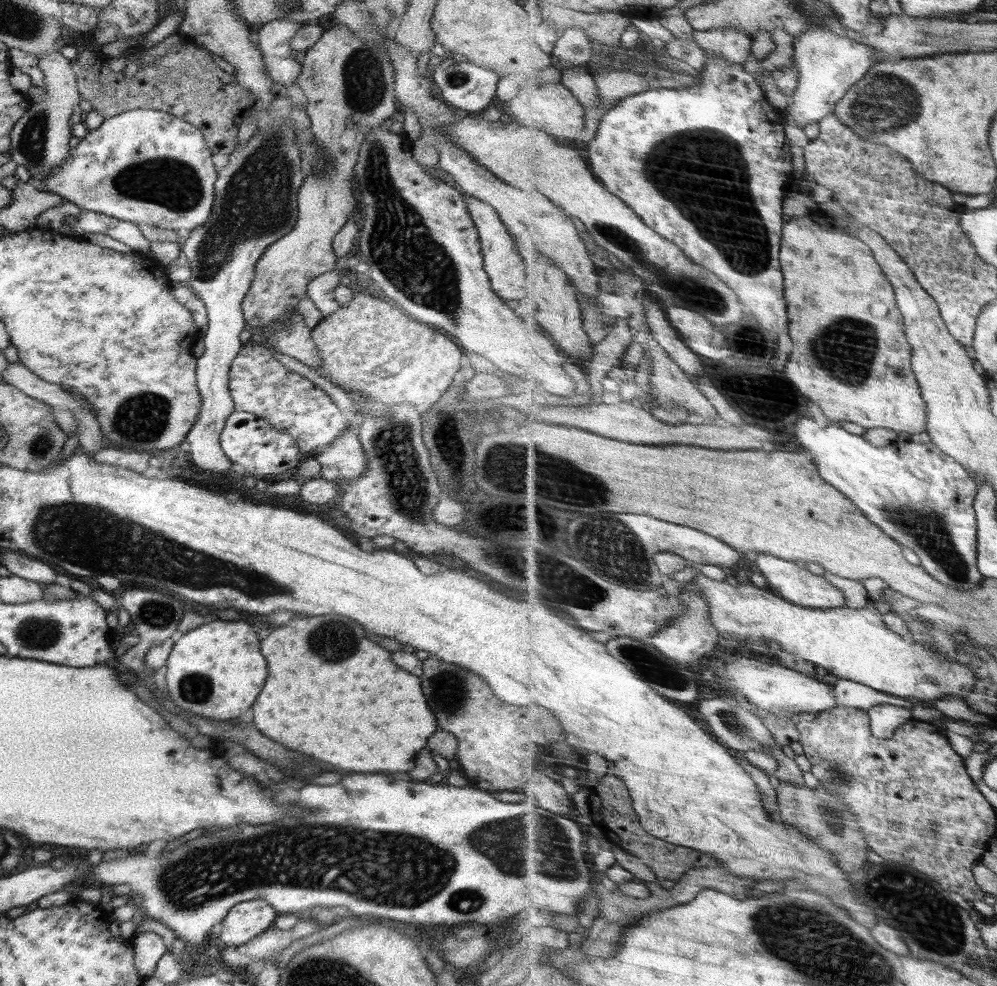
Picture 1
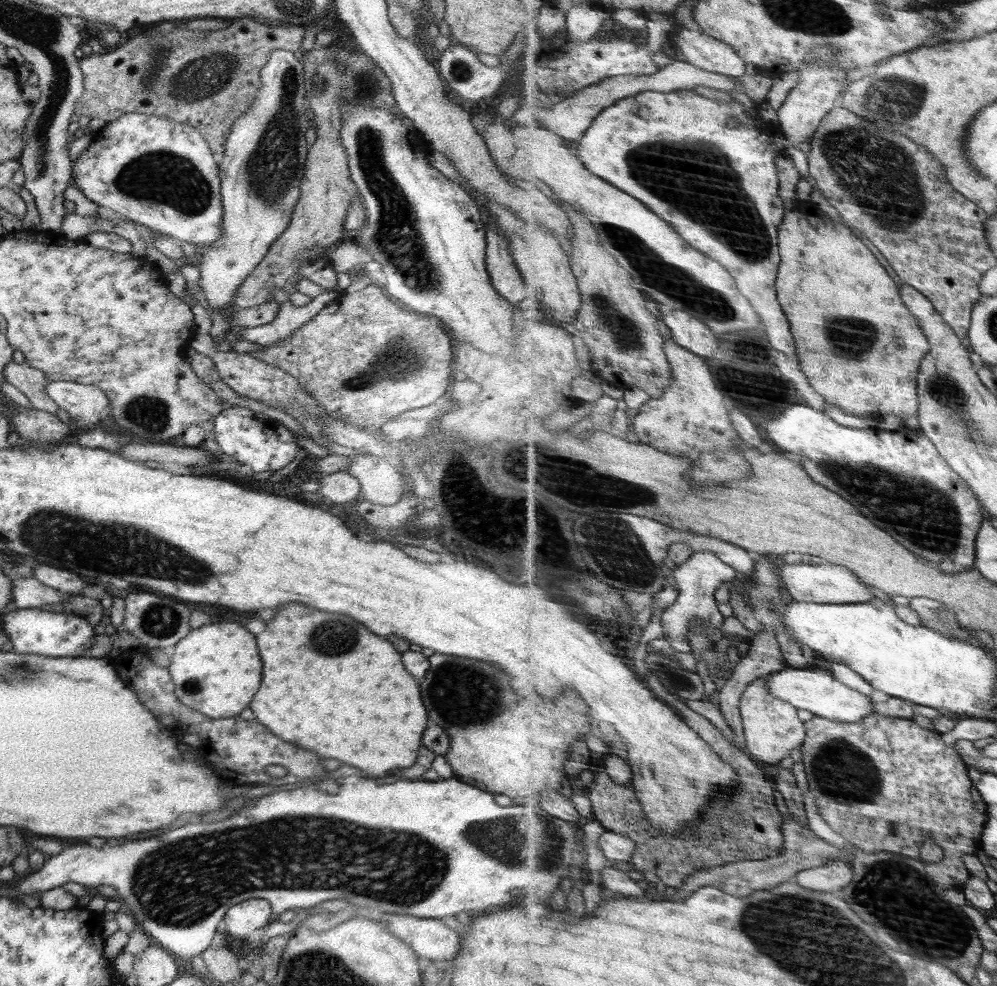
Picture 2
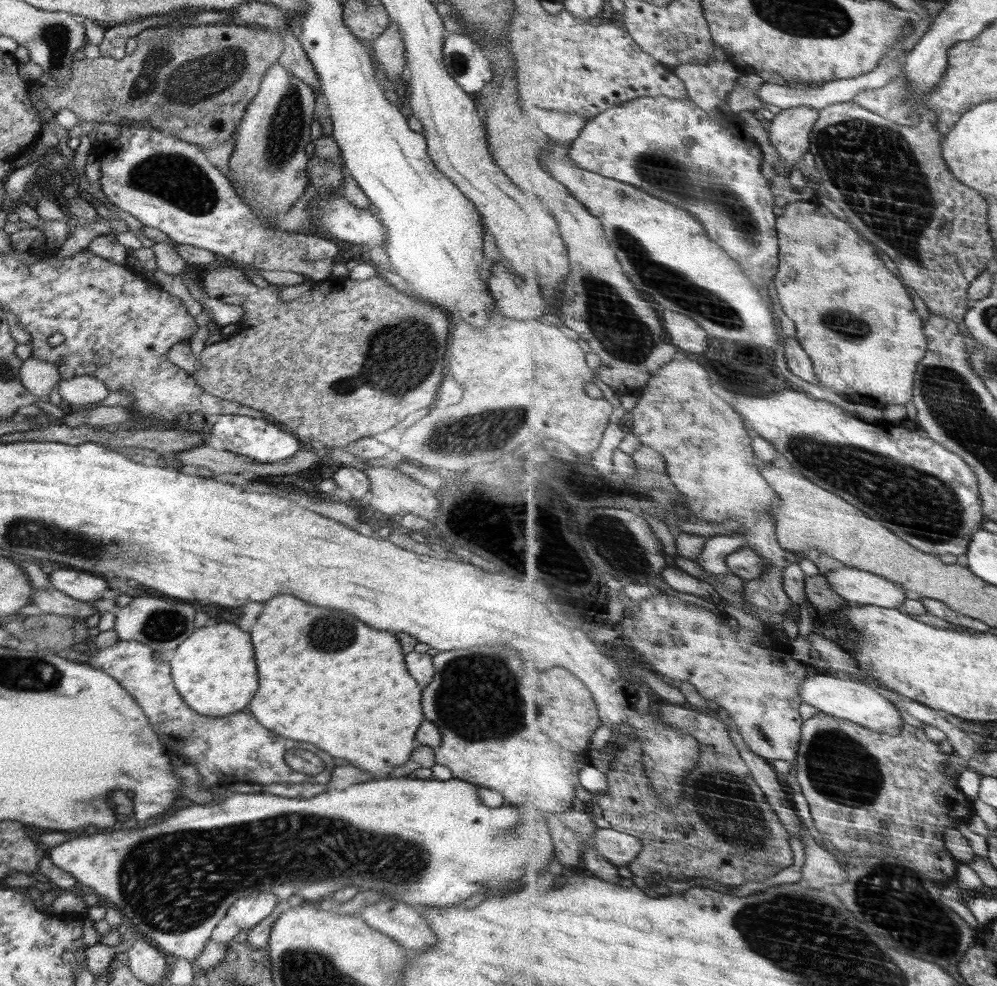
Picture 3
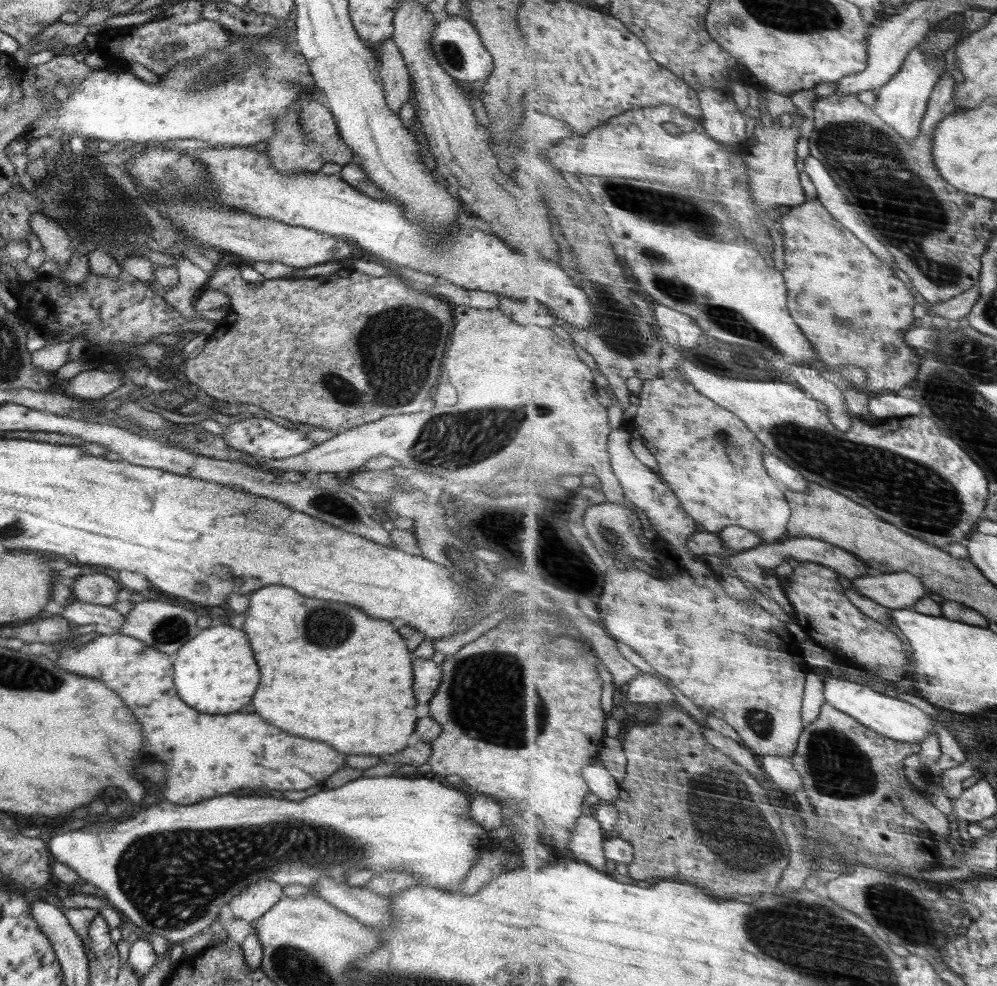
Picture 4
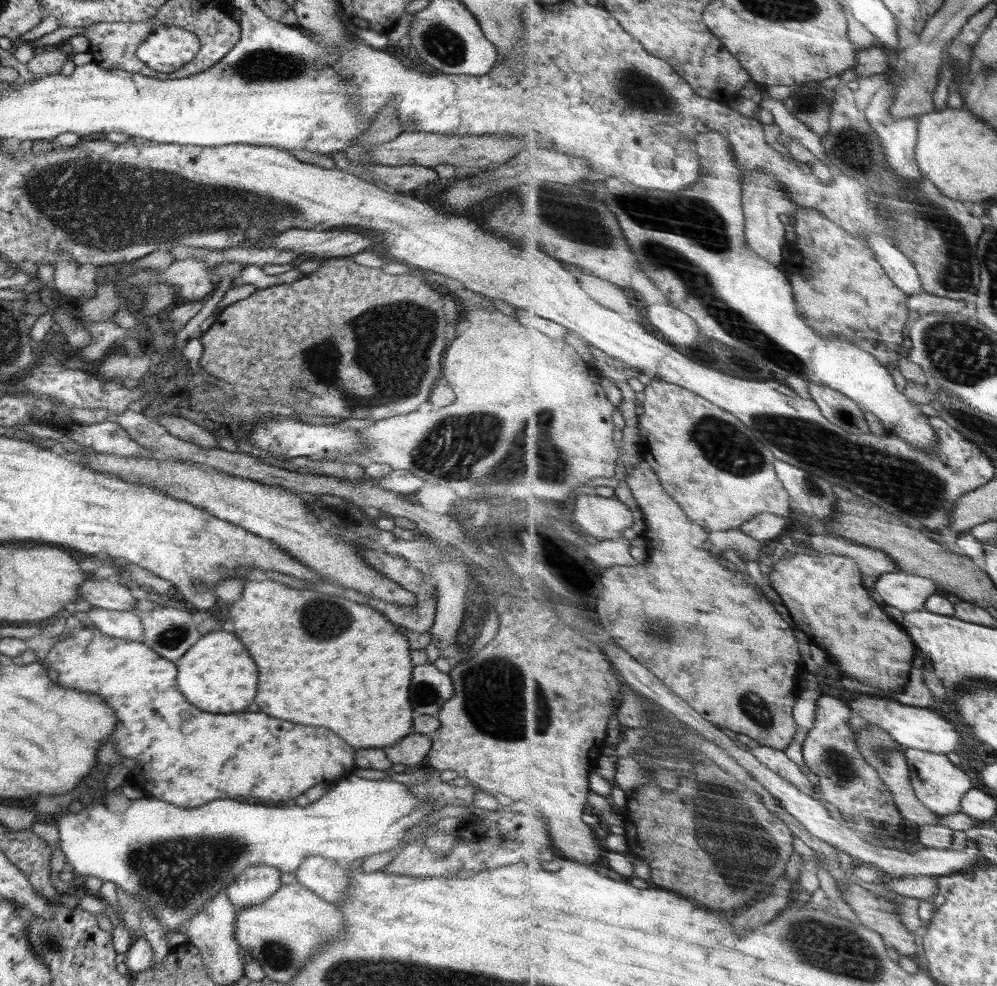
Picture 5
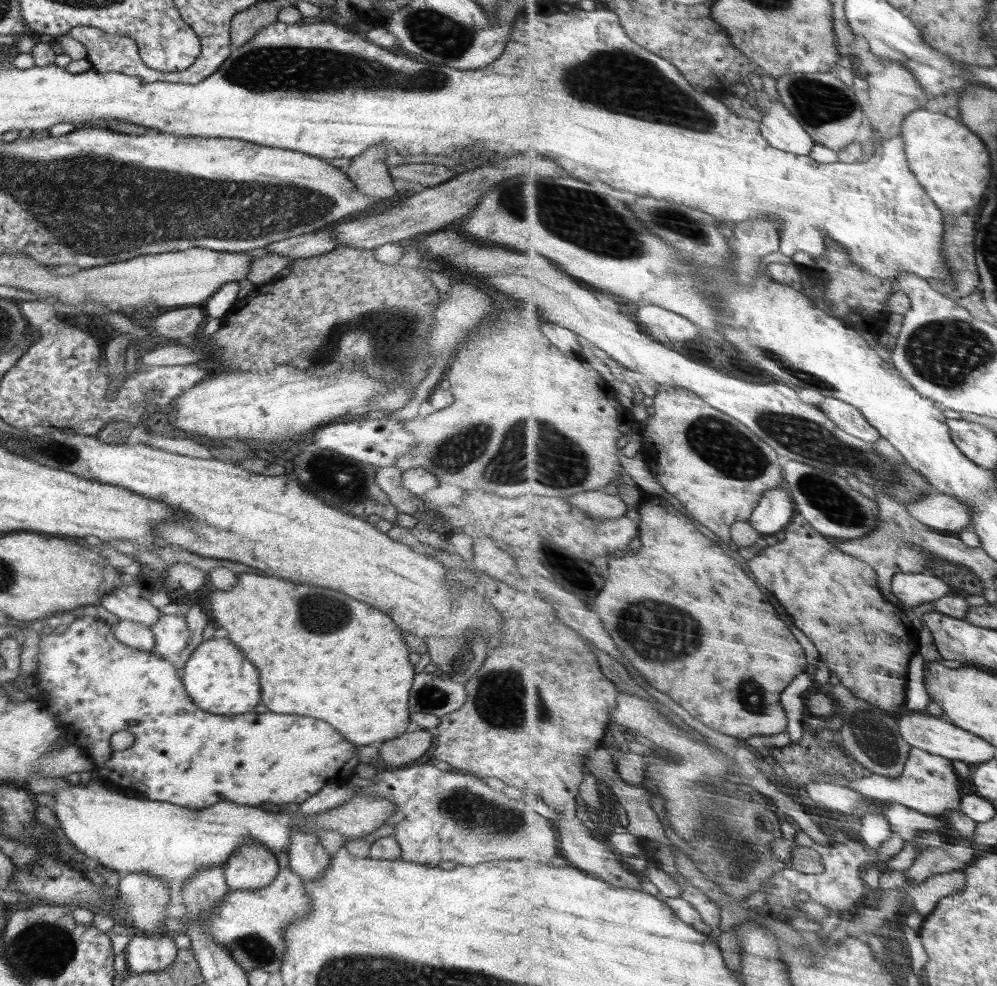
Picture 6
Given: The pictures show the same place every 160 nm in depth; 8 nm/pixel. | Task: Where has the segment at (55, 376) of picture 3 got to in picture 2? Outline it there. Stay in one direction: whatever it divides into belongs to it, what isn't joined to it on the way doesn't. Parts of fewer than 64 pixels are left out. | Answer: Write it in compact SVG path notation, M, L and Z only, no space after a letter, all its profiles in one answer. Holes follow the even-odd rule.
M12 361L4 368L4 377L6 382L29 398L35 410L57 414L59 406L46 393L49 381L42 371L27 366L26 363L16 364Z

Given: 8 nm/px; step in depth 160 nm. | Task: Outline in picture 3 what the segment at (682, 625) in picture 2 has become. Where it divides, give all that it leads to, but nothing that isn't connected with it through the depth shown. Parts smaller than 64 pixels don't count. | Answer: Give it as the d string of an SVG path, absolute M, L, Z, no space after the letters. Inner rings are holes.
M744 534L711 537L704 552L696 561L706 569L706 572L709 572L710 576L735 574L734 571L728 569L727 556L746 546L750 546L750 540Z

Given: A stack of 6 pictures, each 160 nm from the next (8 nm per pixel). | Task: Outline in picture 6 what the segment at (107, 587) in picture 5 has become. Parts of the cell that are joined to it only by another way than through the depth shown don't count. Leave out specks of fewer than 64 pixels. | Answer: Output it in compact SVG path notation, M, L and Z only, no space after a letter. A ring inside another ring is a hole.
M122 588L108 591L98 604L106 608L108 612L115 614L119 619L131 620L150 628L162 614L158 608L152 606L148 597L132 598Z

